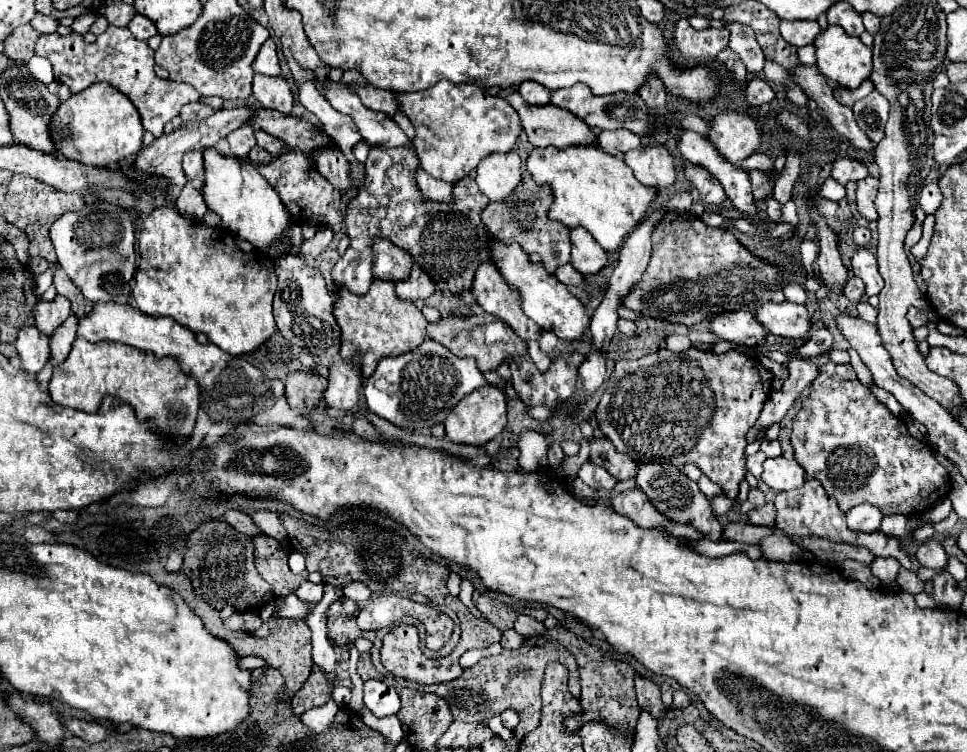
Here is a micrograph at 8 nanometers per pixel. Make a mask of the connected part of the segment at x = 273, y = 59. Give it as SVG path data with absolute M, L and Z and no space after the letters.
M268 39L256 61L254 61L254 71L256 73L262 73L262 75L280 75L280 63L278 63L278 53L276 53L276 41L274 39Z

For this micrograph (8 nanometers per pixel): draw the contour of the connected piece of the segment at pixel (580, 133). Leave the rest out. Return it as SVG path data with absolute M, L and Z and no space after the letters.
M516 91L516 93L510 93L508 97L508 103L514 107L514 111L518 113L520 117L520 123L522 123L522 129L524 133L528 135L528 141L534 145L534 147L568 147L568 145L576 145L576 143L582 143L582 145L596 145L596 135L592 133L590 127L586 127L586 123L578 121L570 111L564 111L560 107L552 107L552 105L530 105L522 99L522 95Z

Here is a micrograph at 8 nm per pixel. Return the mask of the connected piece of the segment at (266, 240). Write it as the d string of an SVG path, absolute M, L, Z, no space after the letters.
M214 147L204 149L204 203L210 211L222 217L222 227L232 231L236 237L250 241L258 251L268 251L268 247L280 237L280 233L292 223L290 213L282 205L278 193L272 185L244 159L220 155Z

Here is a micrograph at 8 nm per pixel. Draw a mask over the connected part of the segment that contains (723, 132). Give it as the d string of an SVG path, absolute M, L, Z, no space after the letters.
M724 111L714 115L710 125L712 127L708 139L714 143L718 153L722 153L722 157L732 165L740 165L760 147L756 121L748 115Z

